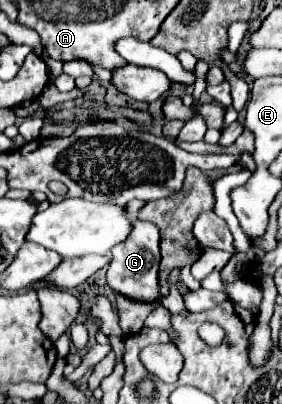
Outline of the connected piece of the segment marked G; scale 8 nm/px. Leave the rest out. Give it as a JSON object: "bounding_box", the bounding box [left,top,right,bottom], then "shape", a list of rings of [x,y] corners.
{"bounding_box":[107,221,161,301],"shape":[[[131,221],[131,233],[127,239],[111,249],[111,263],[107,269],[107,283],[113,291],[123,293],[131,299],[143,299],[143,301],[157,301],[161,299],[159,293],[159,281],[157,281],[157,271],[159,271],[159,227],[149,223],[149,221]]]}

